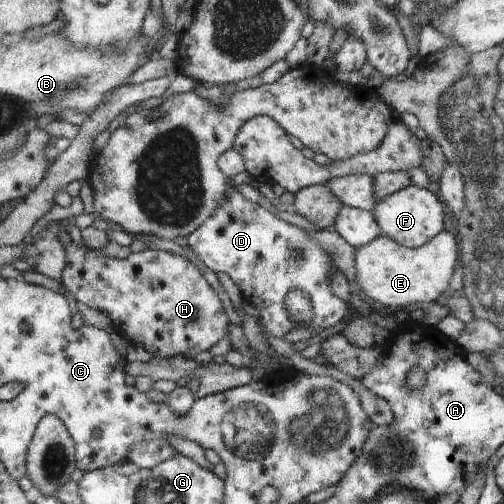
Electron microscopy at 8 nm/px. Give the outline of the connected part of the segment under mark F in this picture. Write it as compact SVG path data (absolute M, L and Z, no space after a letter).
M409 185L397 192L382 198L370 211L375 219L381 235L394 240L399 246L415 249L433 240L437 234L445 230L445 214L437 197L425 188Z

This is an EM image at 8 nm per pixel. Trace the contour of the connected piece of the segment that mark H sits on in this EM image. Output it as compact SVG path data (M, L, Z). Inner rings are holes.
M72 242L66 248L67 266L61 280L76 300L91 308L107 312L118 333L129 341L138 342L154 356L176 357L184 355L193 358L201 350L209 350L217 338L225 334L227 318L219 306L217 296L197 274L195 266L184 256L176 256L163 250L147 250L132 253L129 258L119 260L101 256L97 249L90 249Z

